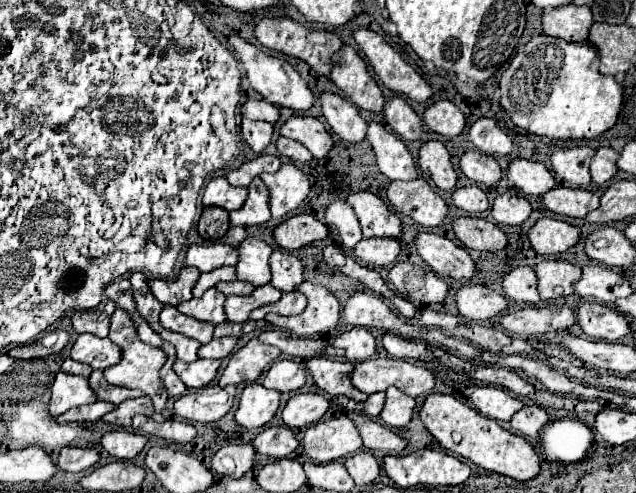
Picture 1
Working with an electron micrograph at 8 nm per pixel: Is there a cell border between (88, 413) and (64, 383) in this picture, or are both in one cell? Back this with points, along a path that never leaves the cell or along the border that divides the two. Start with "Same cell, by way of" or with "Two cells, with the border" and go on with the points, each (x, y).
Two cells, with the border (55, 417), (59, 417), (71, 408), (92, 404), (98, 399)

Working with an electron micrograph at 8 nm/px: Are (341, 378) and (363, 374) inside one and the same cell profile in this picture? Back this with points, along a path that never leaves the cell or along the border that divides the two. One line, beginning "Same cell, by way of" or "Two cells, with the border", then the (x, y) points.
Two cells, with the border (354, 363), (351, 384), (353, 384), (353, 386), (357, 388), (357, 390), (360, 390), (361, 392), (364, 392), (368, 395)

